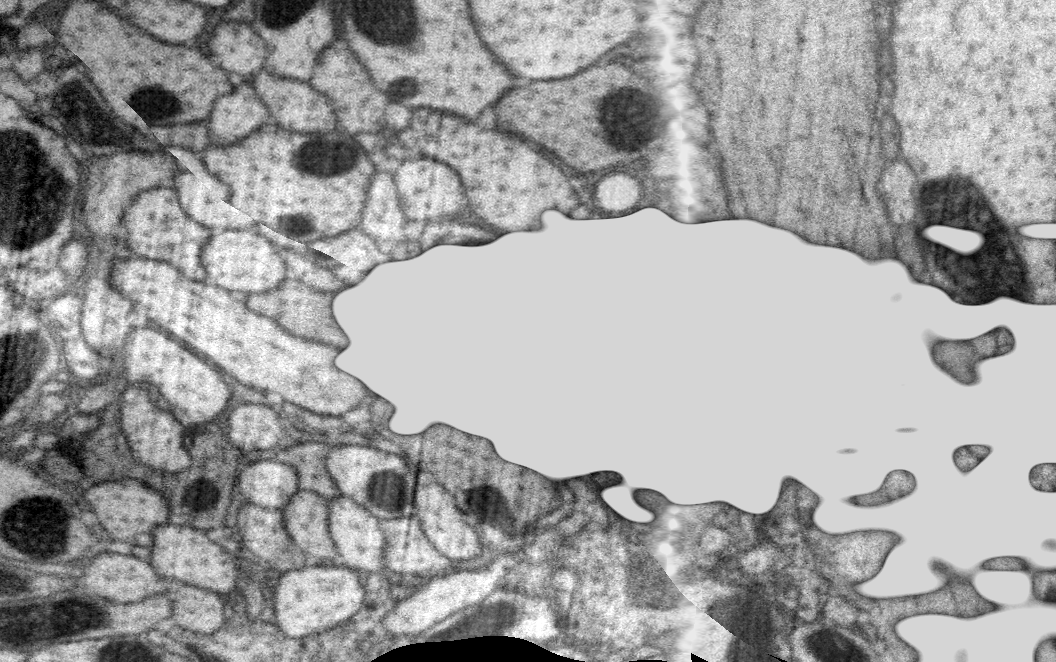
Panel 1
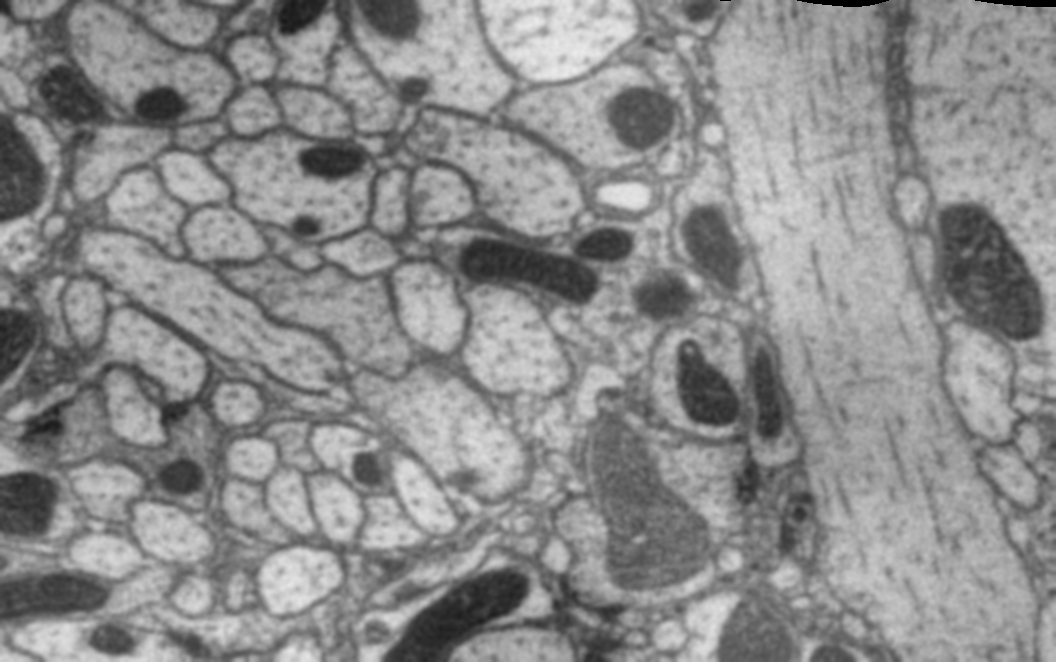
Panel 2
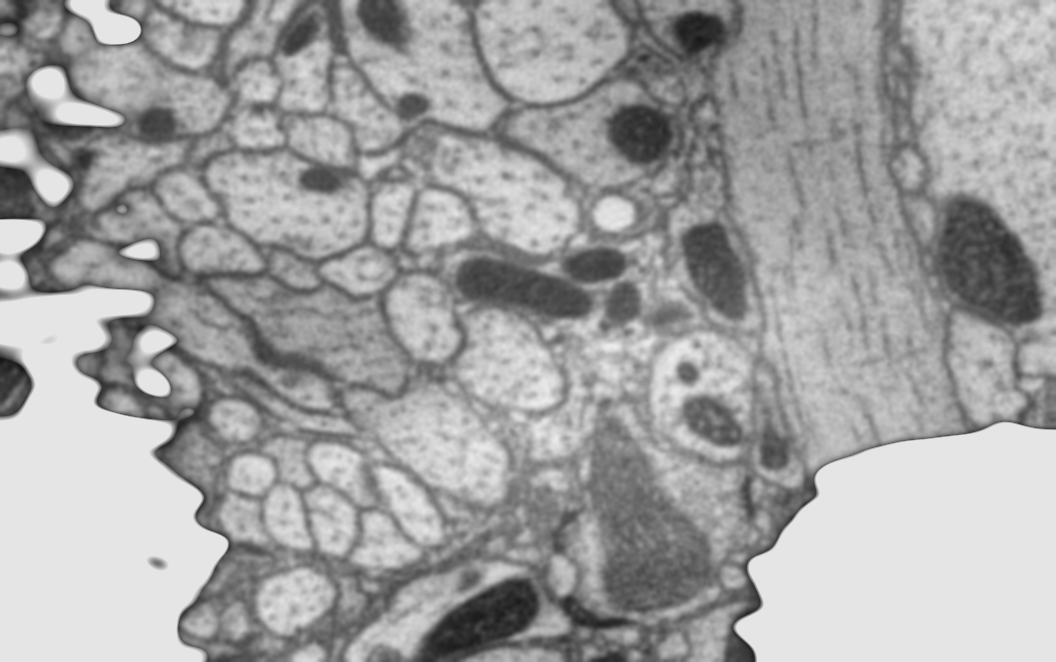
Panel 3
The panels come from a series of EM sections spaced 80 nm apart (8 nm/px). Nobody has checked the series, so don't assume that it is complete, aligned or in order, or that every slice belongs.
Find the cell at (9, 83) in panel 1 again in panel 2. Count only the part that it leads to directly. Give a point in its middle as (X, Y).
(17, 94)

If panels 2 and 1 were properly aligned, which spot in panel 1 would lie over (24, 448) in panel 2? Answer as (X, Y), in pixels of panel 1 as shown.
(38, 469)

